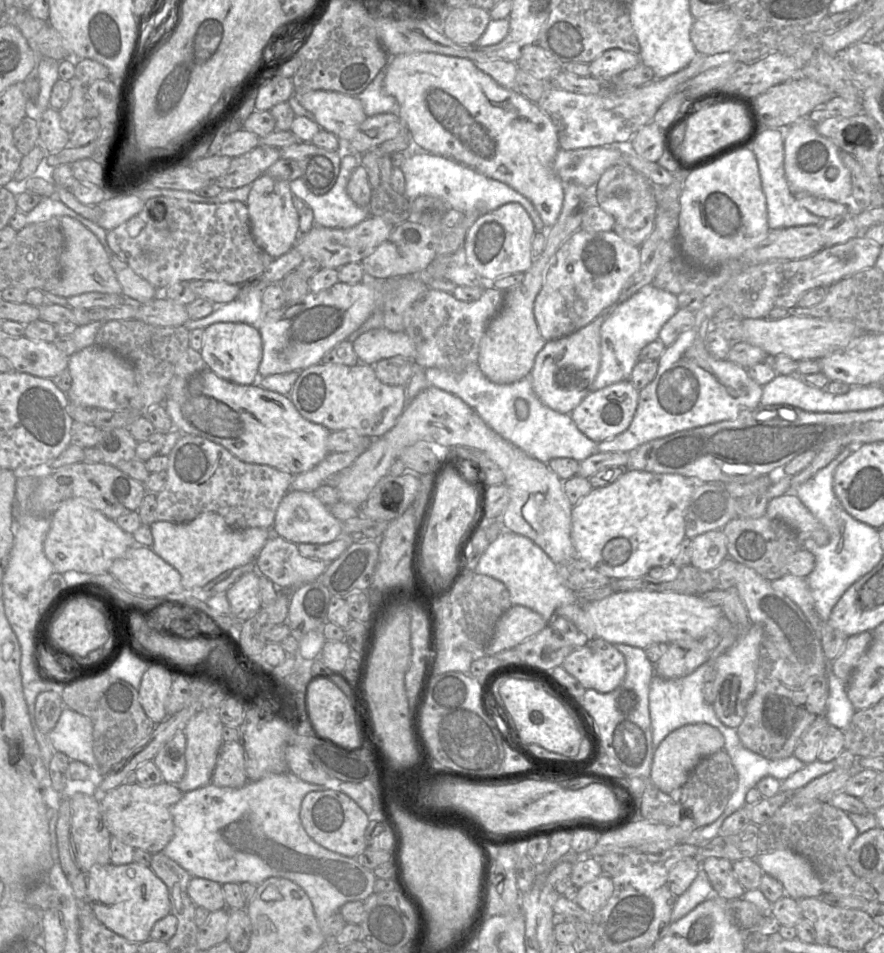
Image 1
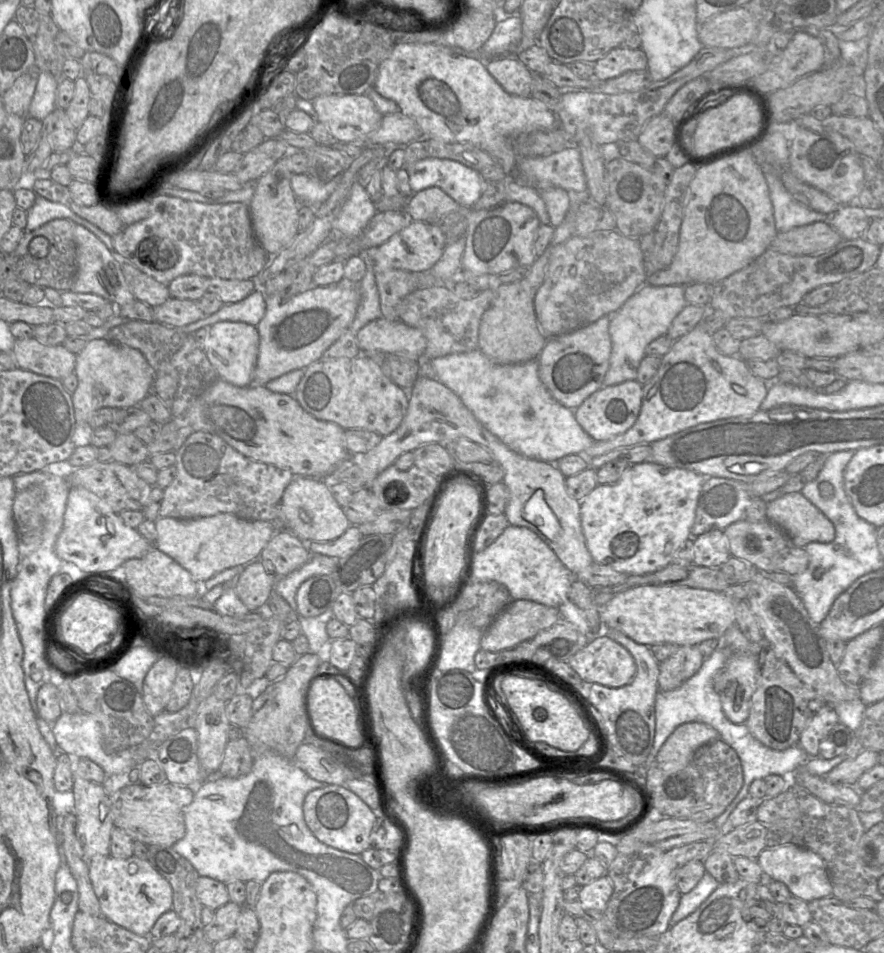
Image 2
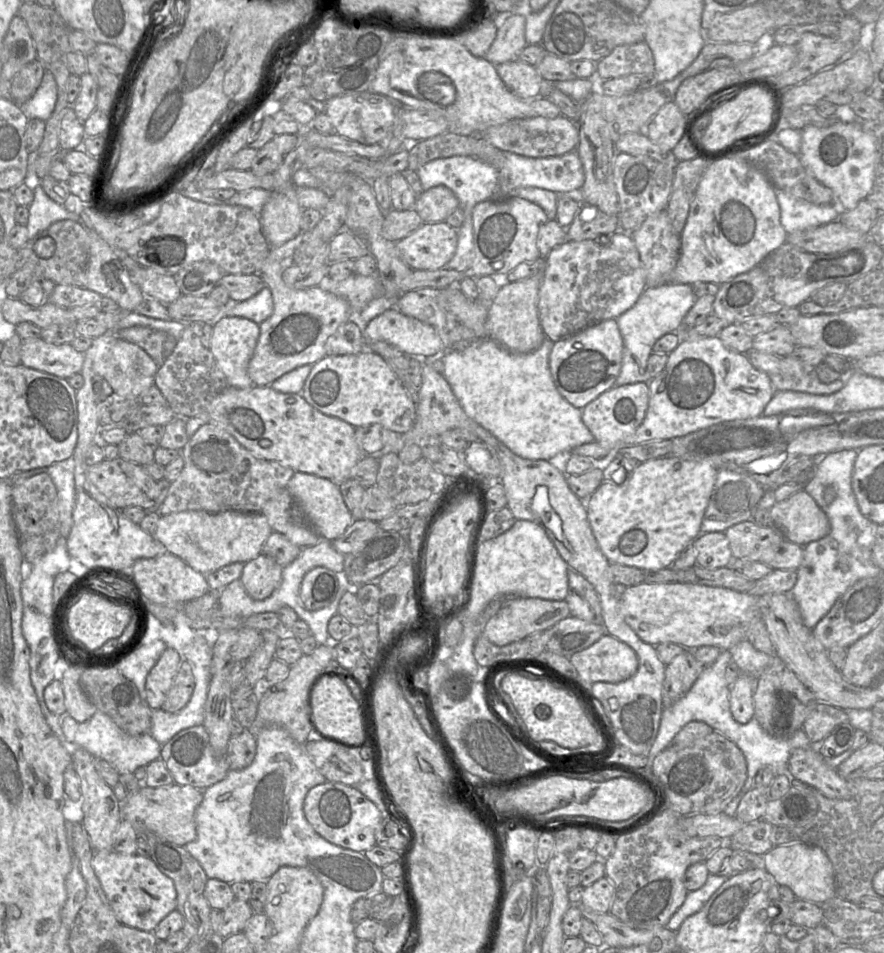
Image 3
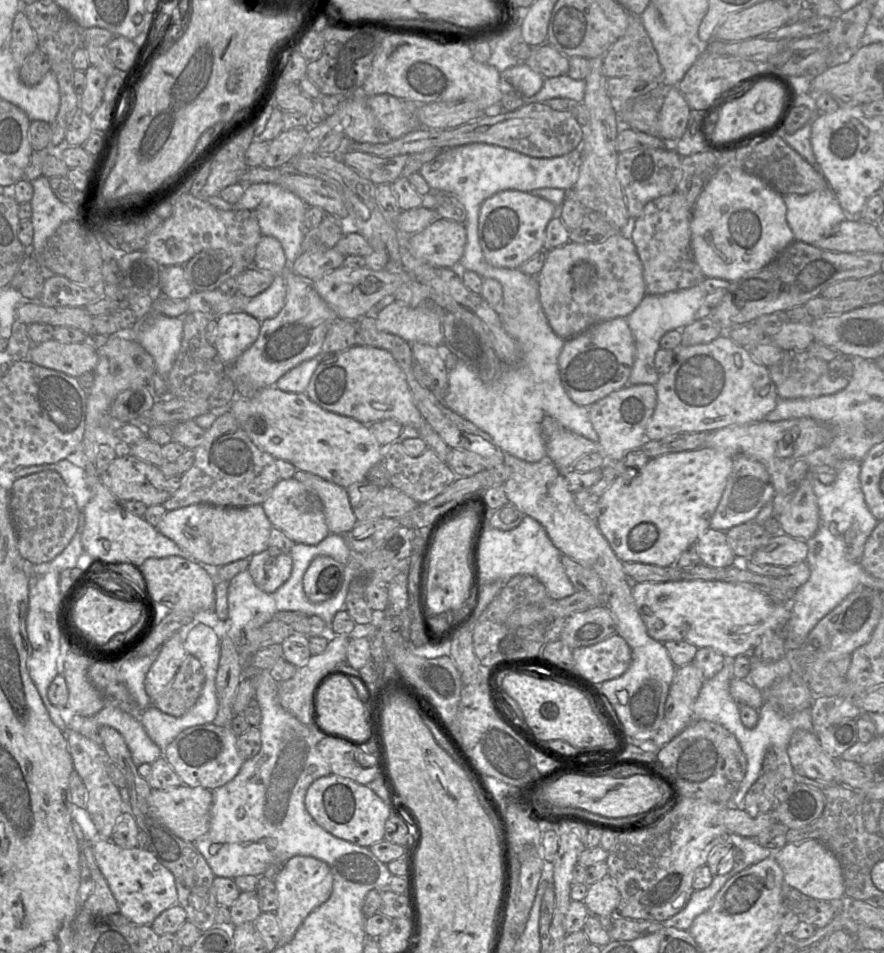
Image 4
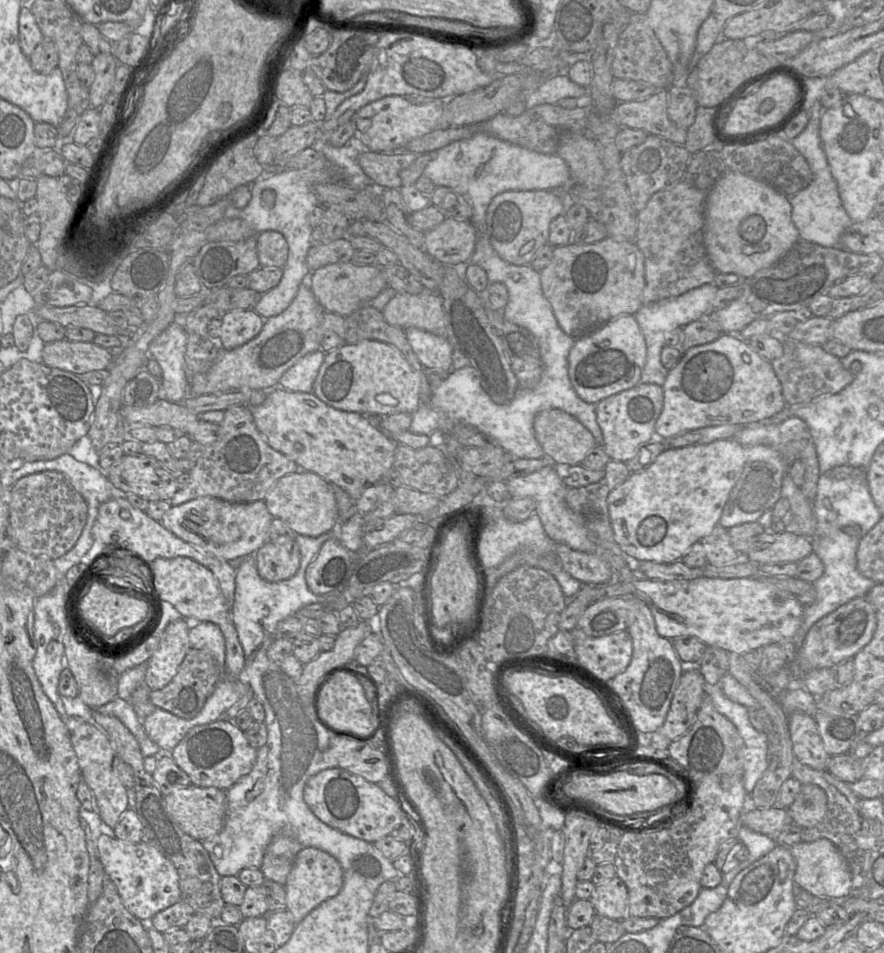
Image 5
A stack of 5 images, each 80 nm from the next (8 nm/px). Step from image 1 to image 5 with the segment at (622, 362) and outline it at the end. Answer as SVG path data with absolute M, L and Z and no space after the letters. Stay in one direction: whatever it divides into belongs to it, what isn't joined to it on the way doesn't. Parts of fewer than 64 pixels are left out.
M705 284L692 289L680 296L665 299L652 304L643 304L633 315L644 336L647 354L646 362L640 377L640 384L655 384L662 386L668 371L661 363L660 354L666 335L675 328L706 317L711 312L711 303L718 288L714 284Z

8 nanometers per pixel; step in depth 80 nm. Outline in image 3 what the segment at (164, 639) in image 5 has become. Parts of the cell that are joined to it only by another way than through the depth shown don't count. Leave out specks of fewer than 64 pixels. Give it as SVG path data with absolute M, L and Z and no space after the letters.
M167 647L146 678L146 704L151 710L161 709L178 672L182 655Z

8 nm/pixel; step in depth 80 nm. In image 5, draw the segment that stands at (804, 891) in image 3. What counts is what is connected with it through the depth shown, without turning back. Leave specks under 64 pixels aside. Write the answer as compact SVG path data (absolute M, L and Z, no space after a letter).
M818 839L813 842L800 842L793 845L790 849L797 863L794 875L796 886L816 897L837 899L851 897L851 872L846 859L833 843L827 839Z

